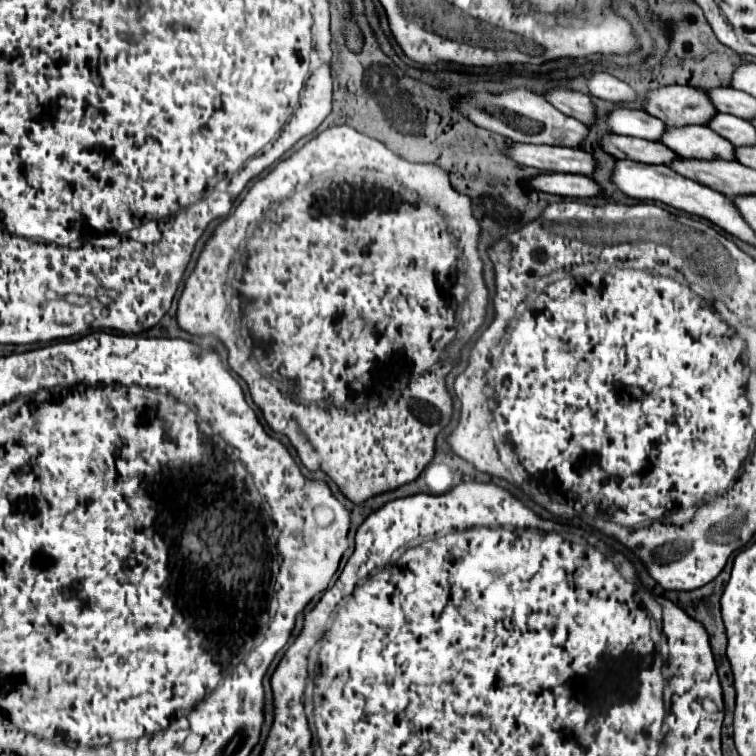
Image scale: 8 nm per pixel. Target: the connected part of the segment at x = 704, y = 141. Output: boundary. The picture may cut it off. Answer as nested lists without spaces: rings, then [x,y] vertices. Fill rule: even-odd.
[[[680,126],[664,128],[660,142],[684,158],[724,158],[734,160],[732,144],[712,132],[708,126]]]

